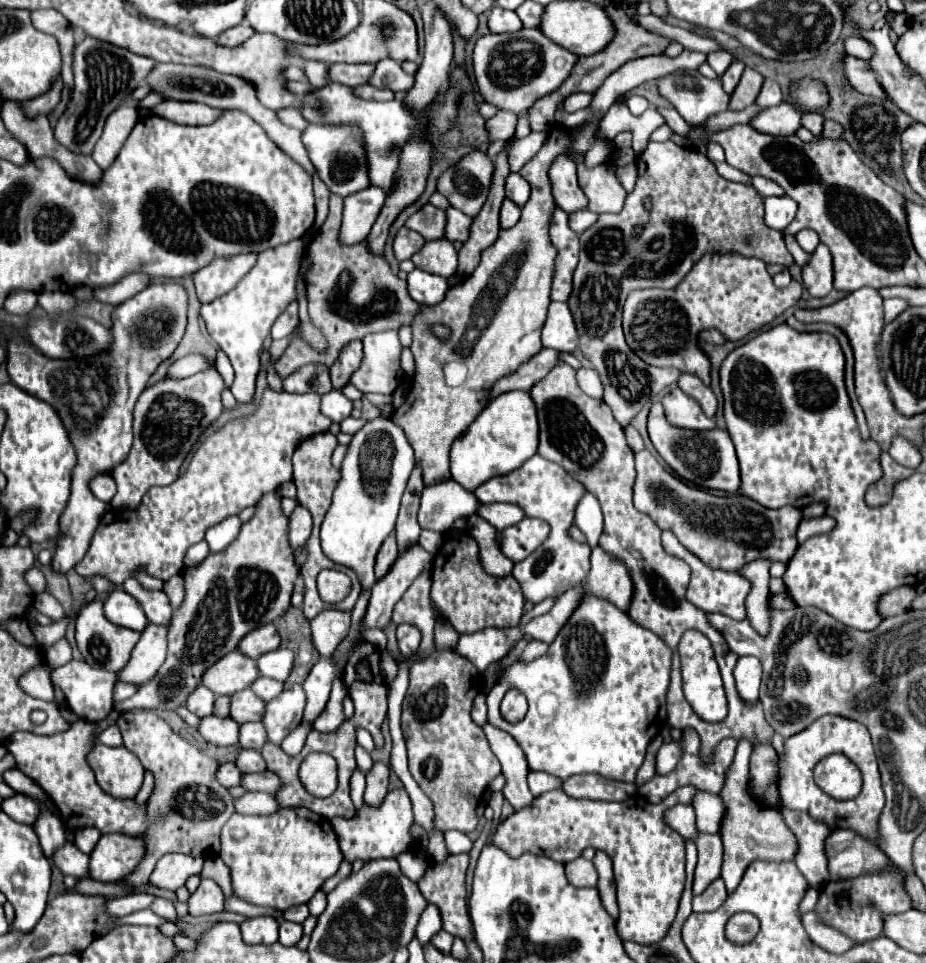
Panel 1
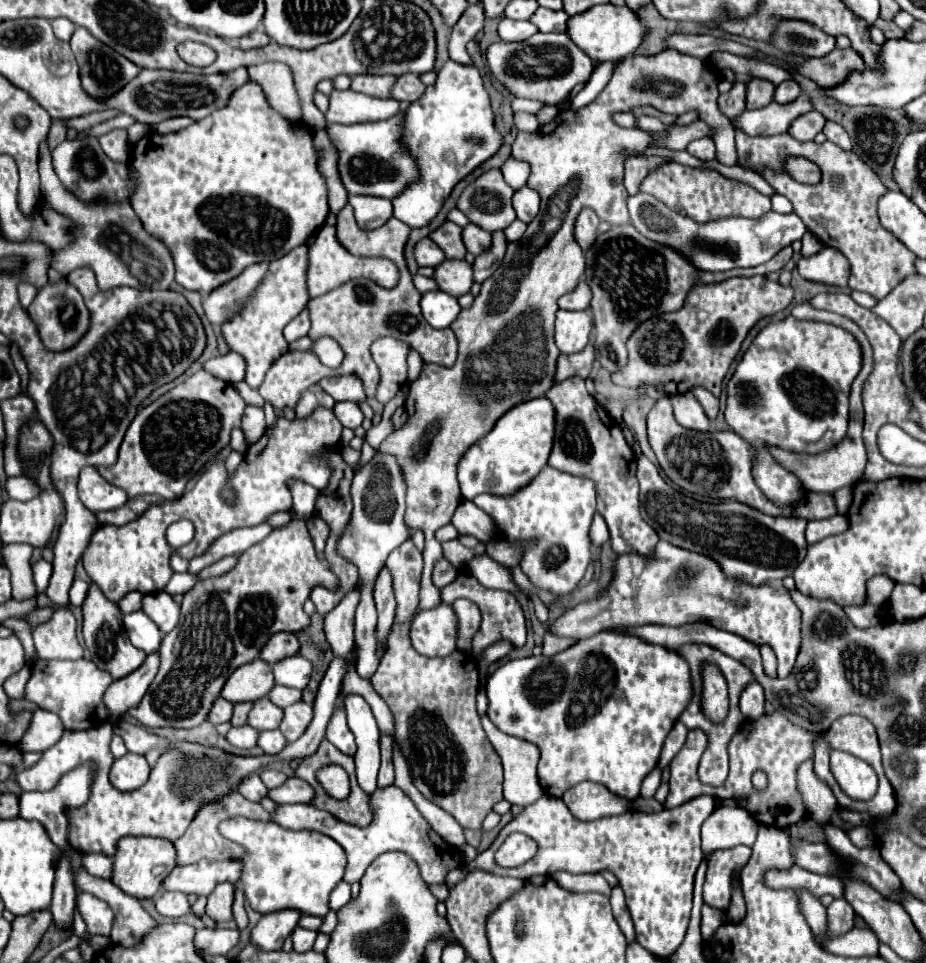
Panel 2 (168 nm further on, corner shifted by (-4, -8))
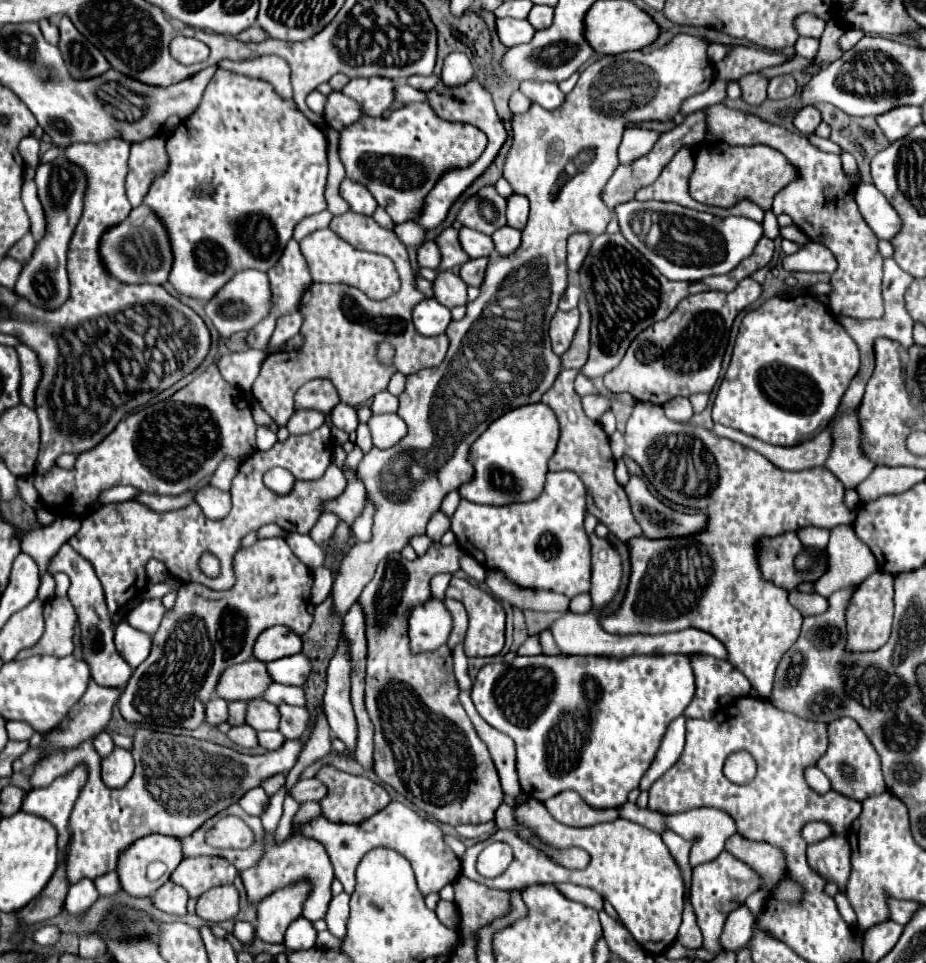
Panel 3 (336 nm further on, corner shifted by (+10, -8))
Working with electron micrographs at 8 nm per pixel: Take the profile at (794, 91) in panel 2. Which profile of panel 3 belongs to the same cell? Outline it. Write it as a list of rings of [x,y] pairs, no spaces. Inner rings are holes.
[[[790,74],[776,76],[768,84],[768,98],[772,98],[772,100],[790,98],[790,96],[796,94],[796,90],[798,90],[798,84],[796,84],[796,80]]]

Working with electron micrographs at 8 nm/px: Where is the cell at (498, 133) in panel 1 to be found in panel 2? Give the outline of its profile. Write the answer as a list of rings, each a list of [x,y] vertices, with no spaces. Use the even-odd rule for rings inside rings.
[[[516,112],[514,114],[514,126],[518,132],[536,132],[538,130],[538,120],[534,114],[526,112]]]

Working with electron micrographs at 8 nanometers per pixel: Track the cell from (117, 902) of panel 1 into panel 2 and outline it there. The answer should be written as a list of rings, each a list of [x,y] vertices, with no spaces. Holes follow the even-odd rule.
[[[82,892],[76,898],[76,908],[78,908],[80,916],[84,918],[90,934],[106,934],[106,936],[110,934],[114,914],[108,908],[108,904],[104,904],[102,900],[94,898],[92,894]]]

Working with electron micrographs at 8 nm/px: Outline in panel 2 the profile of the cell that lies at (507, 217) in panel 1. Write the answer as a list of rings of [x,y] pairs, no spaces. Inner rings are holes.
[[[514,220],[514,222],[504,230],[504,234],[506,234],[508,240],[520,240],[522,234],[524,234],[524,230],[526,230],[526,224],[524,224],[522,220]]]

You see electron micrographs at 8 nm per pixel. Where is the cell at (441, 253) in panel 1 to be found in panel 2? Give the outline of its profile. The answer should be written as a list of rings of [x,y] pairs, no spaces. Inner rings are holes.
[[[446,258],[438,266],[434,266],[432,278],[436,280],[440,290],[444,290],[456,298],[460,294],[466,294],[474,282],[472,266],[466,260],[452,260],[452,258]]]

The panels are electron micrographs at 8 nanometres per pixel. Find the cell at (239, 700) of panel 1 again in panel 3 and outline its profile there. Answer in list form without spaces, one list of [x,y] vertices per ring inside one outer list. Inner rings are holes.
[[[256,698],[248,702],[246,722],[256,730],[278,730],[278,706],[266,702],[264,698]]]

